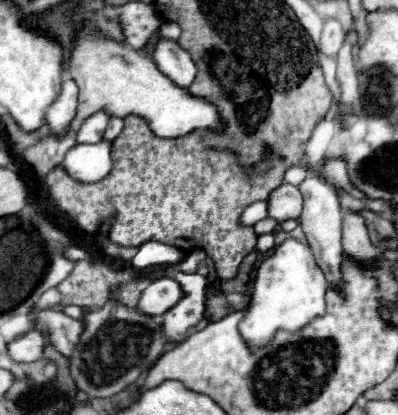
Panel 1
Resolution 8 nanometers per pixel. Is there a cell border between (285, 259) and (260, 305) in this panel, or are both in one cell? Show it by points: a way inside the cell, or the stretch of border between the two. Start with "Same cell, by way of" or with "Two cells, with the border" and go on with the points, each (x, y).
Same cell, by way of (285, 283)

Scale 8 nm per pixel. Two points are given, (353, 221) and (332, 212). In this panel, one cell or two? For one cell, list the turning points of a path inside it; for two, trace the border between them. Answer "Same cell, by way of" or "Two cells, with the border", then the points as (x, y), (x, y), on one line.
Two cells, with the border (344, 254), (341, 240), (343, 212), (345, 209)

